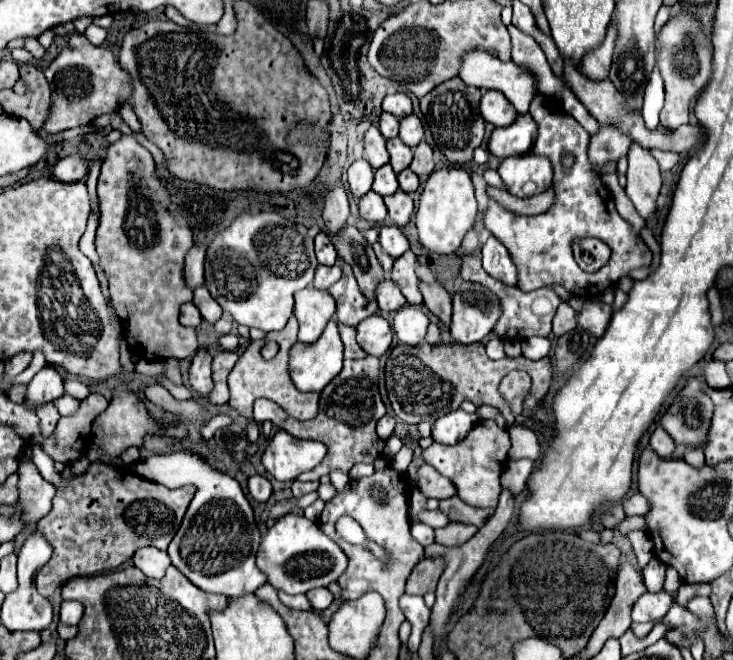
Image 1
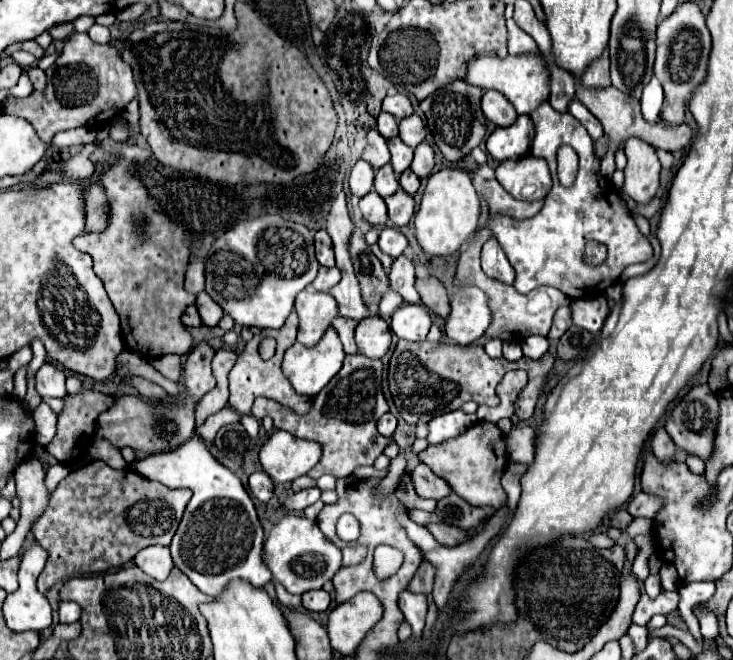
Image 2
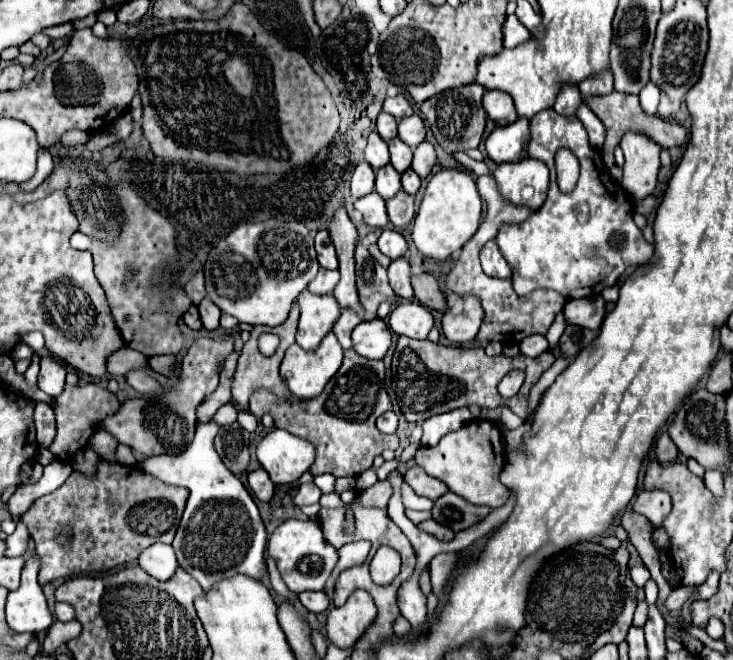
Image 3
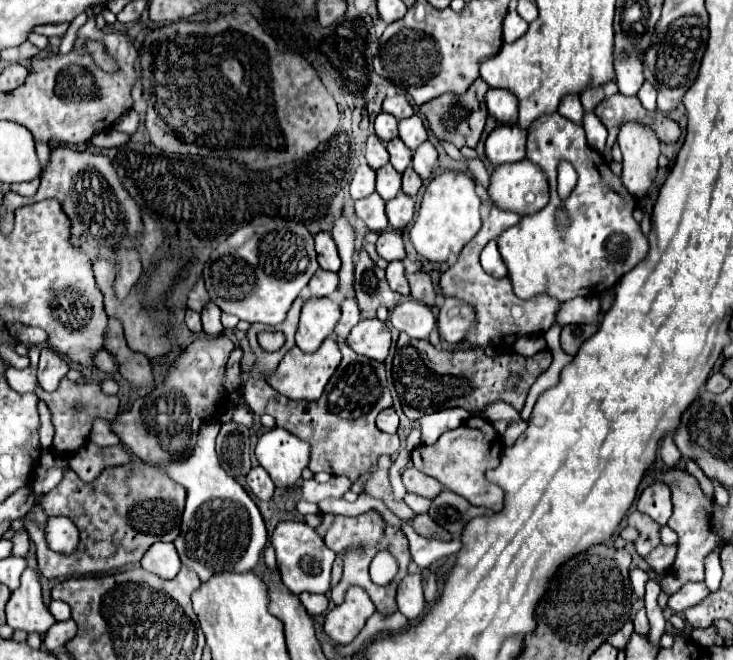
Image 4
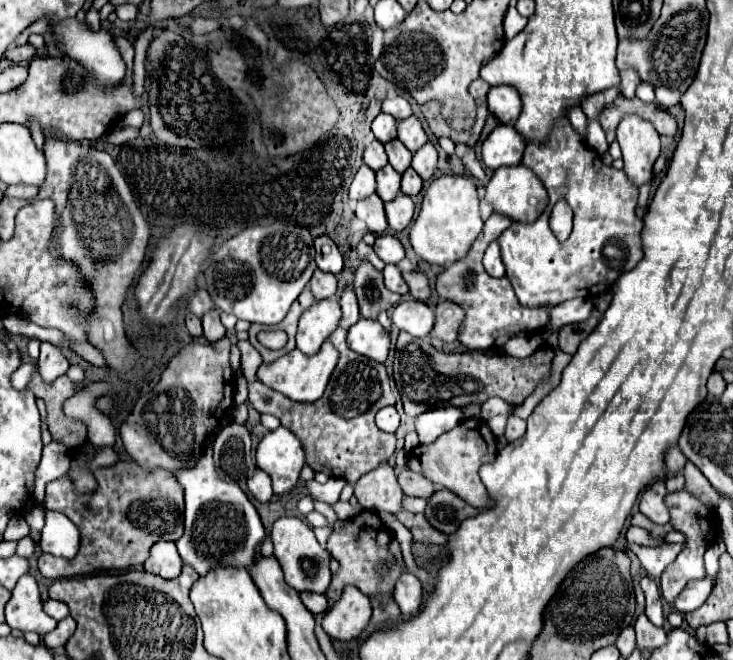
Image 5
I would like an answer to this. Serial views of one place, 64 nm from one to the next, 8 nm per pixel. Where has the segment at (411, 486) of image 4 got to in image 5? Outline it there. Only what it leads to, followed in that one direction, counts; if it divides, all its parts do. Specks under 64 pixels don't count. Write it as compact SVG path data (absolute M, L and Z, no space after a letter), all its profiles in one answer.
M404 468L398 474L398 484L406 496L418 496L418 498L430 498L436 492L436 486L424 478L418 472L412 472L410 468Z

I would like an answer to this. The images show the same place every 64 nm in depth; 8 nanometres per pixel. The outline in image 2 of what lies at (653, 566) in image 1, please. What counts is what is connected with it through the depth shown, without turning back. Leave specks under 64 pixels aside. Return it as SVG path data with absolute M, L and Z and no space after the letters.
M648 574L648 578L644 580L644 590L648 596L658 596L662 592L662 586L660 586L660 574Z

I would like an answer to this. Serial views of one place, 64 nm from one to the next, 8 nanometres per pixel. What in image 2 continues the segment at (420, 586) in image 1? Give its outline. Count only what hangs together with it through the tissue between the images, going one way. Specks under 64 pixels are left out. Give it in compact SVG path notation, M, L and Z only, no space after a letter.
M422 562L414 574L414 578L408 584L410 592L418 592L418 594L430 594L432 586L434 586L434 576L436 576L436 568L430 562Z

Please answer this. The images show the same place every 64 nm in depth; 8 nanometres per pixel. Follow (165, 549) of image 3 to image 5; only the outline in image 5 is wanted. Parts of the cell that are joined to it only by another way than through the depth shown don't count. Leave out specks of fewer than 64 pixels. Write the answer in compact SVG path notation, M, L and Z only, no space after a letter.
M156 542L150 550L144 570L162 578L176 578L182 570L182 560L174 542Z

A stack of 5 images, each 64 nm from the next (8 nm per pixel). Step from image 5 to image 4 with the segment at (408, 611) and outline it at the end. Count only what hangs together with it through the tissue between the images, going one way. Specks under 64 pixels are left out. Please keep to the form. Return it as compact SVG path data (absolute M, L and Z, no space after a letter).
M420 572L406 576L400 584L398 584L398 594L396 594L396 604L398 610L412 622L420 622L424 618L424 610L426 610L426 602L424 602L424 594L422 594L422 584L420 584Z

